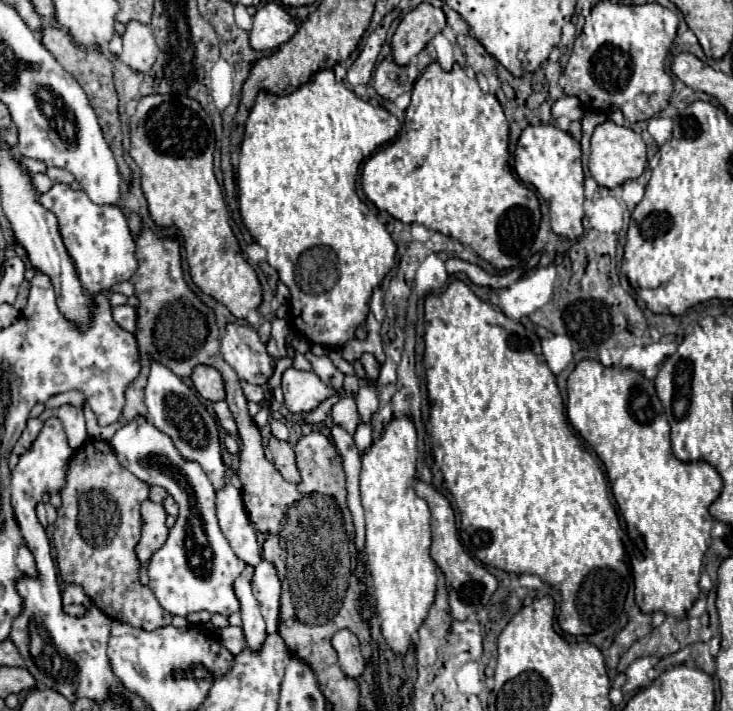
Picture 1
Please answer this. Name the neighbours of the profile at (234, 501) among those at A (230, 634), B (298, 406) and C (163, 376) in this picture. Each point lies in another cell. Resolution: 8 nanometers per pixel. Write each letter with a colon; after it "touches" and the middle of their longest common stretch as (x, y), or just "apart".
A: apart
B: apart
C: touches (222, 487)

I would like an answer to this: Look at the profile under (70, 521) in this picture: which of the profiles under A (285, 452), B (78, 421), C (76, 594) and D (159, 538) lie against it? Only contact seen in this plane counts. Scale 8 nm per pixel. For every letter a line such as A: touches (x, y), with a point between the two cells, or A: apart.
A: apart
B: touches (83, 444)
C: touches (83, 589)
D: touches (141, 531)

